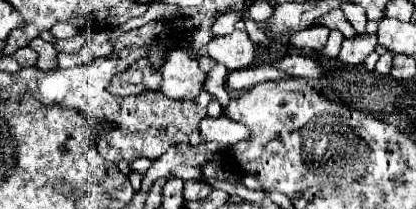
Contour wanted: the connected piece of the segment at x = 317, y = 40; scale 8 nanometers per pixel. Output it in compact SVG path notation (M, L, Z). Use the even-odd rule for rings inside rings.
M311 27L311 29L305 29L305 31L299 31L295 35L291 35L289 43L297 49L323 49L325 43L327 43L327 35L329 35L329 29L327 27Z

